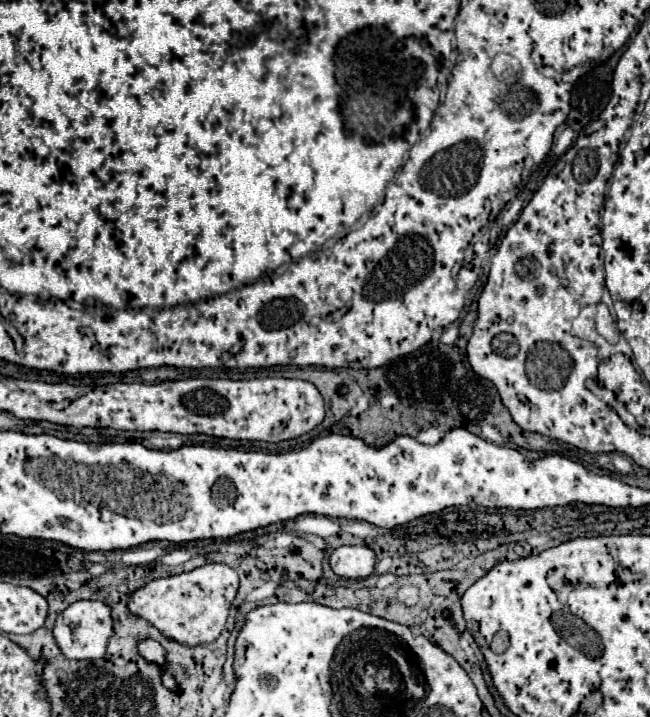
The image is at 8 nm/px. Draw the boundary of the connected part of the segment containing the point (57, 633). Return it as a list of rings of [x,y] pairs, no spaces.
[[[78,600],[70,604],[58,618],[53,628],[53,636],[56,644],[70,660],[96,660],[102,658],[106,652],[108,640],[114,636],[114,620],[112,620],[112,608],[100,600]]]

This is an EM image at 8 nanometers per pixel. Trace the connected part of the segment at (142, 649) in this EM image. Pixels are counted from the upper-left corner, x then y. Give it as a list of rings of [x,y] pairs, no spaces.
[[[142,638],[142,640],[138,640],[138,652],[140,652],[140,656],[144,660],[148,660],[148,664],[156,664],[160,668],[166,668],[168,666],[166,650],[154,638]]]

